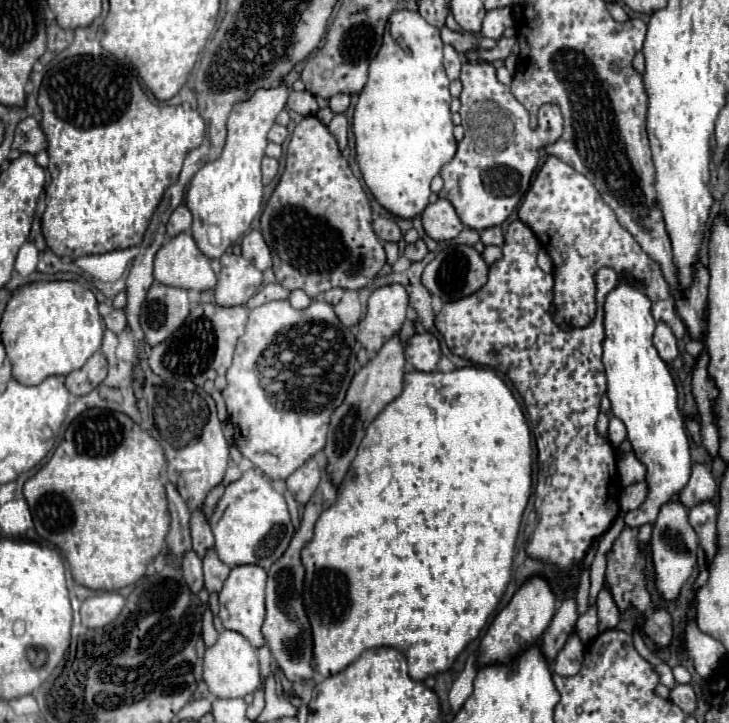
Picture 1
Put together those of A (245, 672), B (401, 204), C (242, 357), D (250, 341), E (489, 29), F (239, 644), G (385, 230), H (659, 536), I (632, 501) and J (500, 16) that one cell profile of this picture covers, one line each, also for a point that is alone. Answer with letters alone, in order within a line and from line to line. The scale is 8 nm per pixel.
A F
B
C D
E J
G
H
I

